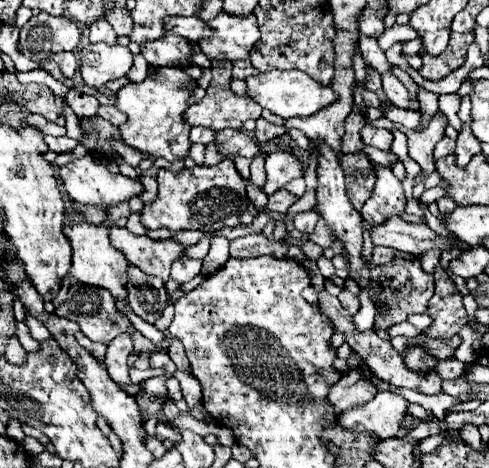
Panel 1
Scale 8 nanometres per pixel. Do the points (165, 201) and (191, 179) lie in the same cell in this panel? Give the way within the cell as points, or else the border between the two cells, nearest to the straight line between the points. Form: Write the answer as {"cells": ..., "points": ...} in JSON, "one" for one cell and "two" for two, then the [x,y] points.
{"cells":"one","points":[[187,196]]}

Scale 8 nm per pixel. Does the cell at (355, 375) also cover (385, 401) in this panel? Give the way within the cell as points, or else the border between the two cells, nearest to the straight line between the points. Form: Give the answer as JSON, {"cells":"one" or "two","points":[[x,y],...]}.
{"cells":"two","points":[[337,415],[347,412],[349,409],[360,407],[362,404],[367,404],[370,400],[372,400],[372,398],[374,398],[374,396],[377,393]]}

